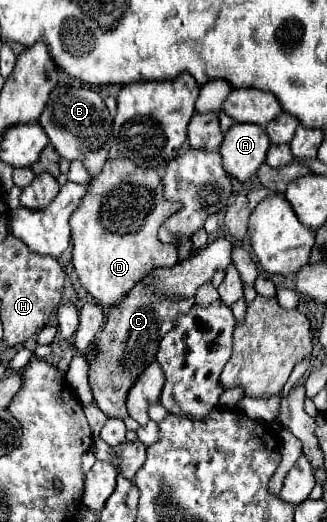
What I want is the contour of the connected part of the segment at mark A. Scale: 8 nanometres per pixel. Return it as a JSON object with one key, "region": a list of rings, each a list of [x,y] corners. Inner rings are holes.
{"region":[[[233,124],[225,134],[219,152],[225,170],[239,182],[245,182],[257,174],[259,166],[265,162],[269,146],[271,142],[265,128],[257,124]]]}

